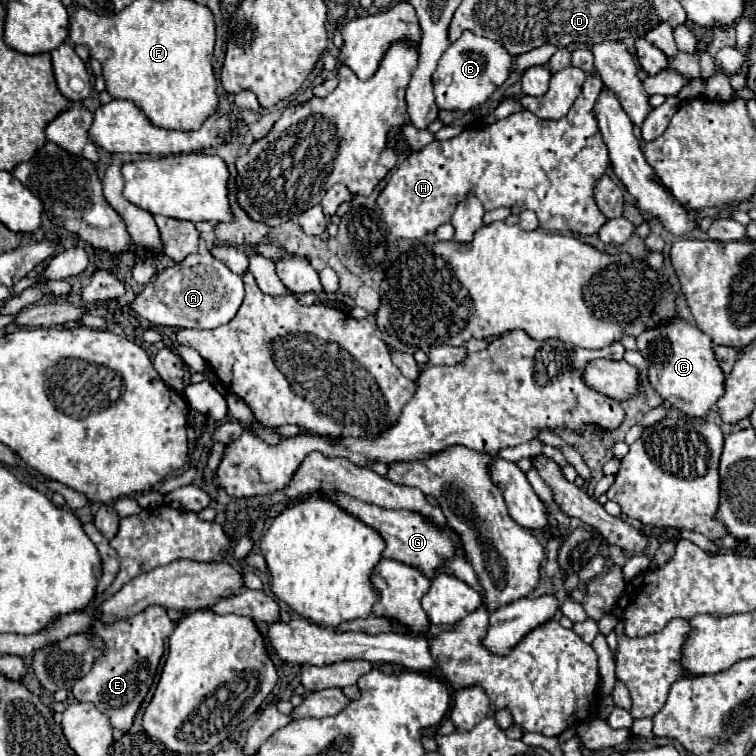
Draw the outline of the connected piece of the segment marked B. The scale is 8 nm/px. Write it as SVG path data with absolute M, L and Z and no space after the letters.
M465 31L457 41L447 47L433 73L433 91L437 107L447 111L469 111L485 103L491 93L501 87L511 75L511 65L513 57L499 43Z

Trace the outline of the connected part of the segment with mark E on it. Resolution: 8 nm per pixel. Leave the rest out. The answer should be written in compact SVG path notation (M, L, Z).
M149 605L149 609L143 609L133 617L117 619L113 623L103 623L101 617L103 615L99 611L93 613L93 623L85 635L101 639L105 653L97 657L91 671L73 685L73 695L77 701L89 701L105 713L113 729L129 731L153 685L157 665L165 653L165 639L173 633L175 623L167 617L167 611L161 609L161 605Z

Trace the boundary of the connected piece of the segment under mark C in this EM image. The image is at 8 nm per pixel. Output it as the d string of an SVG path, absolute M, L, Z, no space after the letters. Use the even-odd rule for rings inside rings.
M675 319L655 331L645 331L637 337L637 349L649 363L651 387L679 413L703 419L725 393L725 375L715 361L711 339L695 325Z

